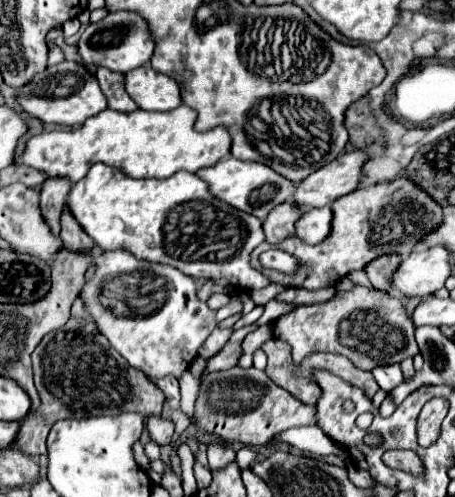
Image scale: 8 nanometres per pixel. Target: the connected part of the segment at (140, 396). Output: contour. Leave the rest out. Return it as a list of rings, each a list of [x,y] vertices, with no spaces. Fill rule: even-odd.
[[[79,298],[71,306],[69,322],[61,330],[49,332],[35,348],[33,370],[41,404],[25,418],[25,424],[17,436],[19,450],[29,456],[47,454],[45,440],[57,420],[103,414],[115,416],[121,412],[153,416],[161,414],[161,406],[165,404],[165,394],[157,390],[157,386],[141,374],[141,370],[129,366],[129,362],[125,362],[125,358],[109,346],[107,338],[97,330]]]

